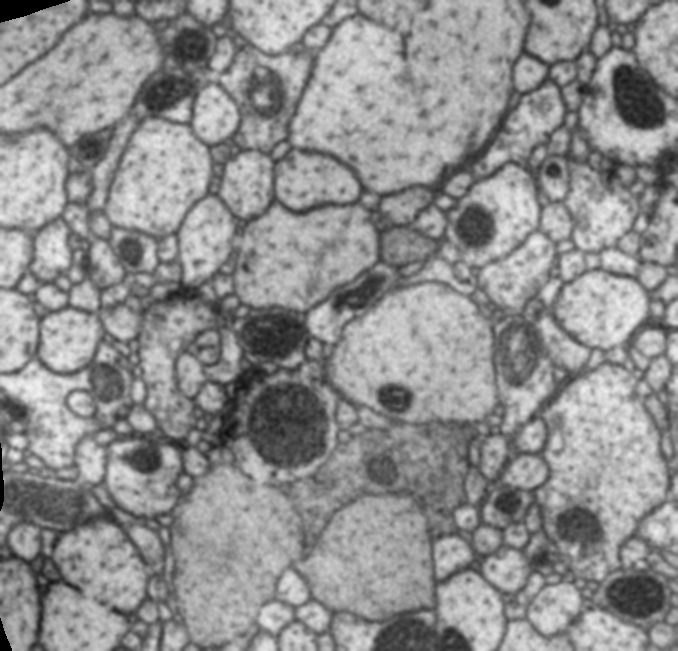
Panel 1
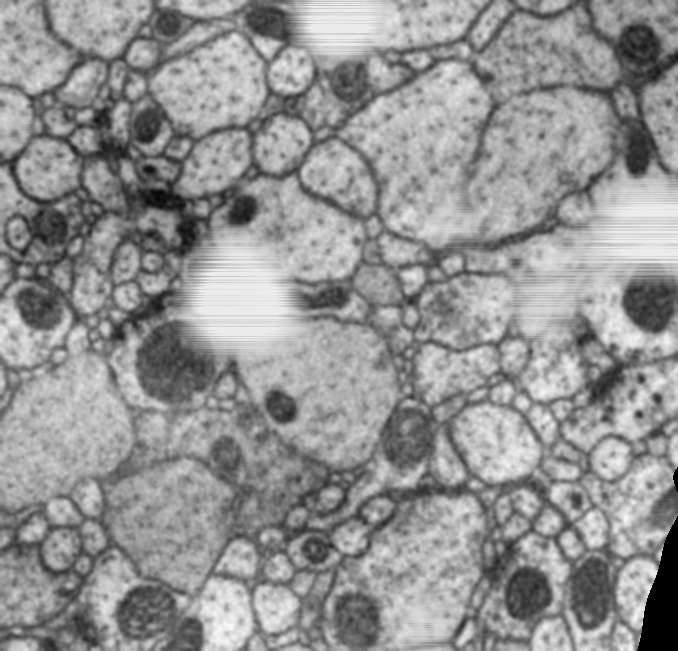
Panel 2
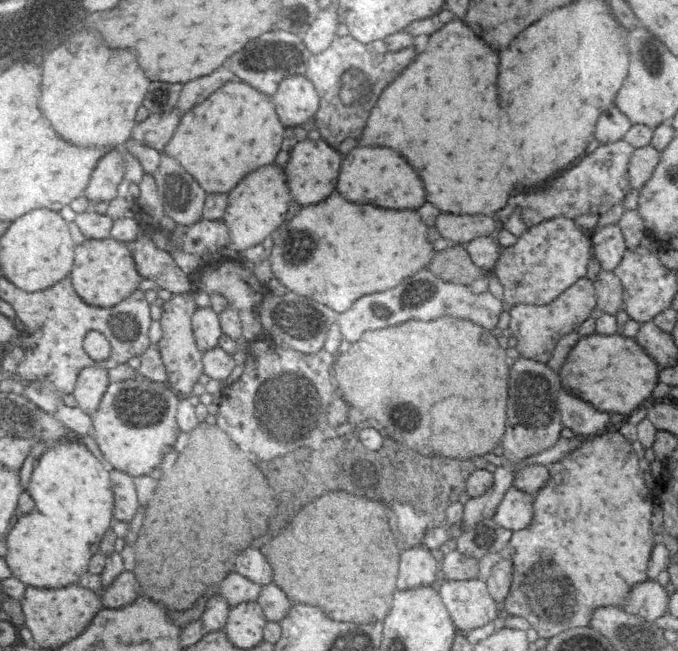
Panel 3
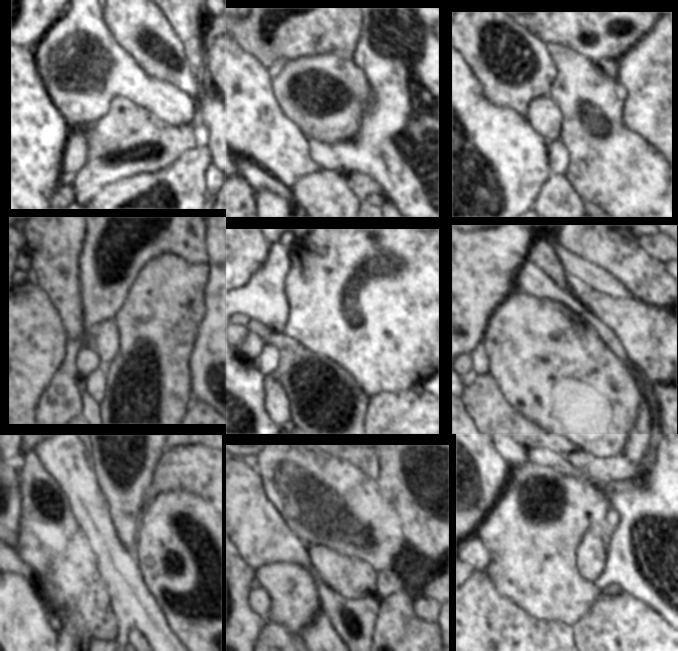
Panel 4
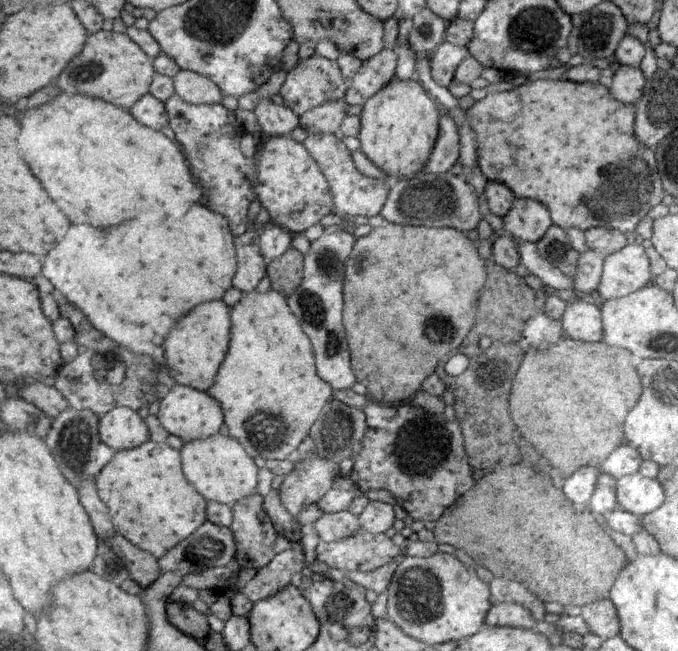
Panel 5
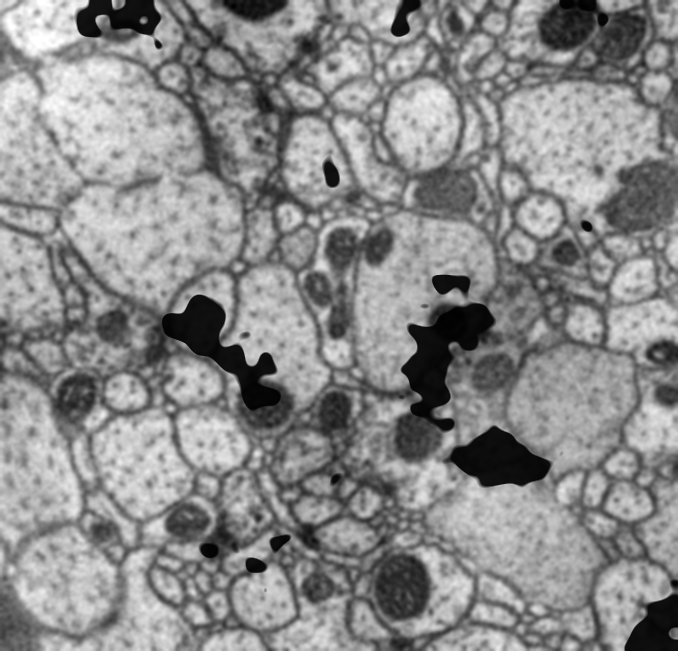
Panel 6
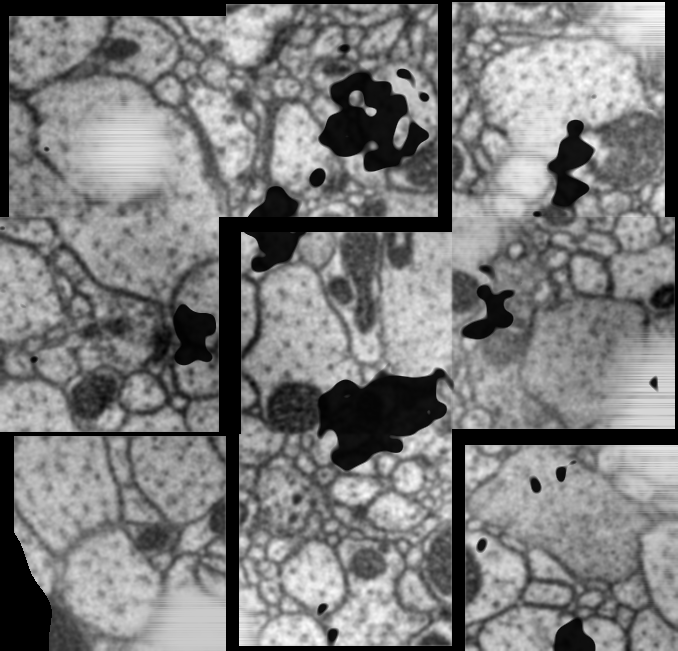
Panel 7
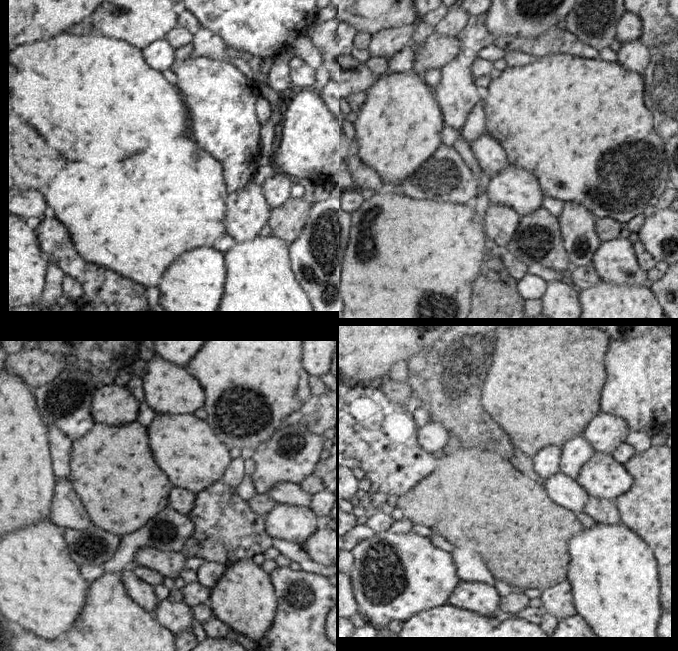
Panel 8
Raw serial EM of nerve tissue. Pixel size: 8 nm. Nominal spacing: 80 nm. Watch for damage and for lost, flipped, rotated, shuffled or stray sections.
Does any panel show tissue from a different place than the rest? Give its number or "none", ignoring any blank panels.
4

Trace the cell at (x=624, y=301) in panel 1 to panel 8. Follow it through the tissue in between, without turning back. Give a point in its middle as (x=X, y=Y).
(x=399, y=129)

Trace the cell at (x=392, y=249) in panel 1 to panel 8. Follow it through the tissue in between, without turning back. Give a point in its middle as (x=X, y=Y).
(x=287, y=222)

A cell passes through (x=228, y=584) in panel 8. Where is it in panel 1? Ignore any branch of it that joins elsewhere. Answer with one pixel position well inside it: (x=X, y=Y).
(x=68, y=339)

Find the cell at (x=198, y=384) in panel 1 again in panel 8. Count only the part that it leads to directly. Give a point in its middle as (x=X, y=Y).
(x=293, y=524)

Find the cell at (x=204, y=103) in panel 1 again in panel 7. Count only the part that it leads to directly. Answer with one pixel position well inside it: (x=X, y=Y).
(x=143, y=392)

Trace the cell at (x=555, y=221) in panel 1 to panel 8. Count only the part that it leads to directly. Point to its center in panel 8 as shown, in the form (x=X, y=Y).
(x=343, y=75)

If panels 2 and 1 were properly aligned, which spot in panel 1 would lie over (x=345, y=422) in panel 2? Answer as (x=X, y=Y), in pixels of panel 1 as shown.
(x=460, y=377)

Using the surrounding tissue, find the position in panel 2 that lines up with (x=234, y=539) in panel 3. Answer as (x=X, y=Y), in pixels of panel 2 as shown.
(x=80, y=464)

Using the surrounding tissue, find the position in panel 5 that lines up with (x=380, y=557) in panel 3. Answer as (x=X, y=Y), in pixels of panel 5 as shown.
(x=576, y=357)

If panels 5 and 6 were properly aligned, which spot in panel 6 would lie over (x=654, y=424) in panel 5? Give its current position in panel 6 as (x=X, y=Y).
(x=652, y=434)

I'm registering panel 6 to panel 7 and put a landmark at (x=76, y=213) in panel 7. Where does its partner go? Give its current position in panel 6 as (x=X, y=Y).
(x=67, y=187)

